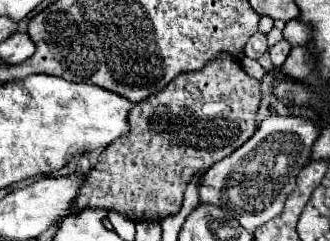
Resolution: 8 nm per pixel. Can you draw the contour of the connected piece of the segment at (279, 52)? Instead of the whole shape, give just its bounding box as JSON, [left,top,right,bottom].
[269,41,291,67]

